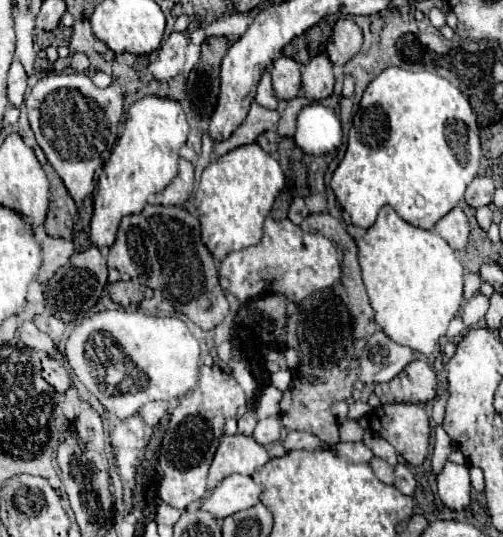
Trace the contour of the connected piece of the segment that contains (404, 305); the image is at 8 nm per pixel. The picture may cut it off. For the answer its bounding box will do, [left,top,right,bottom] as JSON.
[358,205,464,355]

